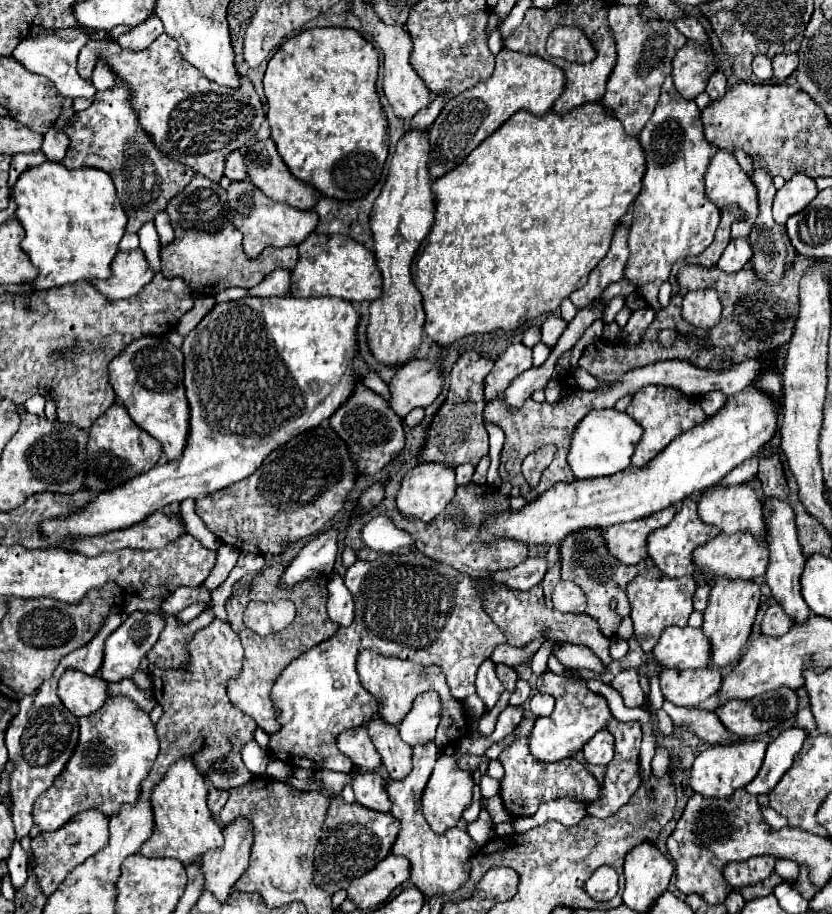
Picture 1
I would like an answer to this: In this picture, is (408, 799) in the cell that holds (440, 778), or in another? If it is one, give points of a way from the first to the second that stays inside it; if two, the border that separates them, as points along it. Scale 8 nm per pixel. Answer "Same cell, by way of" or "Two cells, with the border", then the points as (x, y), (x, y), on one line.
Two cells, with the border (439, 756), (426, 787), (423, 789), (419, 805), (424, 818), (427, 819), (430, 828), (436, 834), (445, 834), (450, 828), (456, 827)

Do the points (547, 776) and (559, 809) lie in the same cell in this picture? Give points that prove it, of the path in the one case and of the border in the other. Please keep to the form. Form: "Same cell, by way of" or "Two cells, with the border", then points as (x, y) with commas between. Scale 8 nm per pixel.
Two cells, with the border (514, 819), (533, 816), (543, 803), (550, 803), (551, 801), (557, 799), (572, 799), (575, 800), (577, 803), (584, 803), (586, 805)

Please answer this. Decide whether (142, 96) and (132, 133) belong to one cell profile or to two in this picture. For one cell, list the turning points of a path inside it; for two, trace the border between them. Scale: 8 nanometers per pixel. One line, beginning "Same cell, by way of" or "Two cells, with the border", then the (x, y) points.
Two cells, with the border (126, 86), (129, 90), (129, 101), (131, 107), (135, 110), (138, 122), (151, 139)

